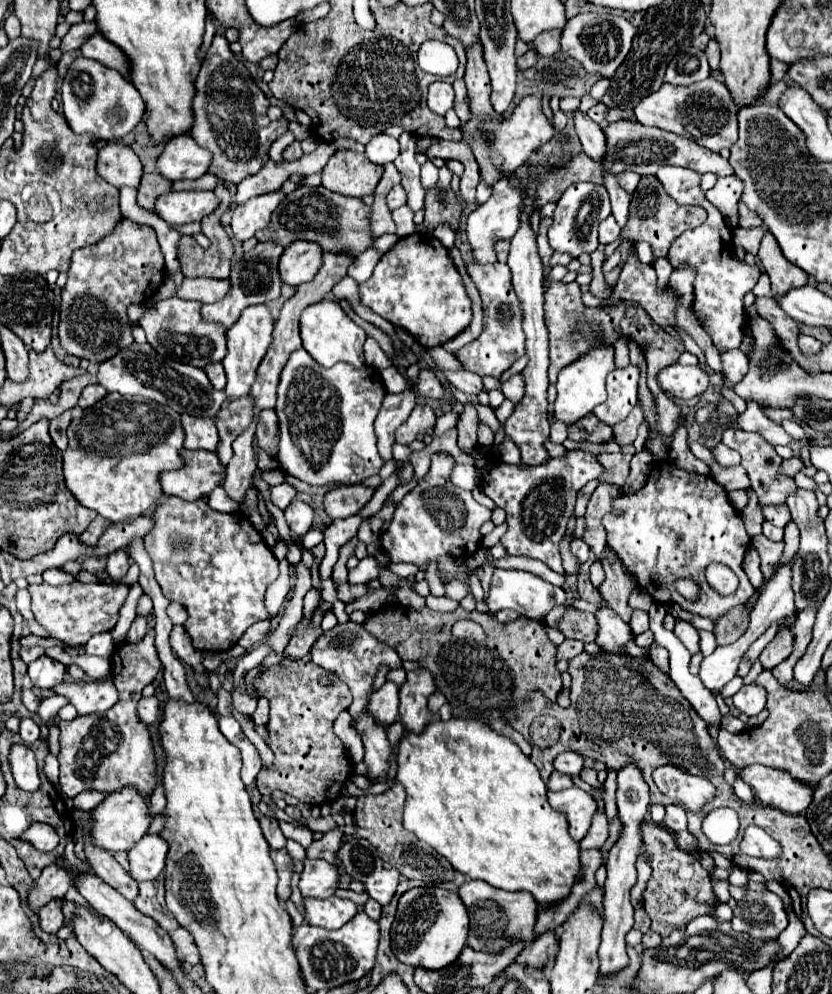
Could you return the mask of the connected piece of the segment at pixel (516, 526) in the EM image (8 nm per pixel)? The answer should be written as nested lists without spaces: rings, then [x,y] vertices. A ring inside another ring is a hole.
[[[474,447],[474,467],[480,477],[482,491],[506,511],[508,531],[502,535],[500,543],[508,555],[522,555],[540,559],[552,571],[564,573],[562,559],[558,553],[560,539],[566,535],[568,519],[574,511],[576,493],[590,481],[602,475],[602,467],[588,451],[566,451],[562,457],[548,457],[542,465],[520,467],[508,463],[496,463],[492,457],[484,457]]]

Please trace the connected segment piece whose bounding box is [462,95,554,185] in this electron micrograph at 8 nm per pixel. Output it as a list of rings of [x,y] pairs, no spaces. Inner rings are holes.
[[[528,95],[524,97],[514,113],[510,117],[502,117],[502,121],[490,121],[490,119],[476,119],[472,115],[472,119],[464,125],[462,129],[462,139],[466,143],[470,143],[476,159],[478,159],[478,165],[482,167],[482,175],[484,179],[494,185],[498,179],[500,179],[500,173],[496,171],[496,167],[490,163],[490,155],[492,153],[500,153],[504,157],[504,165],[502,165],[502,171],[514,171],[518,169],[540,145],[544,145],[546,141],[550,141],[554,137],[554,127],[550,125],[548,117],[542,113],[542,95]]]

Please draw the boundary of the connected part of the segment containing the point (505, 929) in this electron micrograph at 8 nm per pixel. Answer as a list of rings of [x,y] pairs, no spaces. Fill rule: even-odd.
[[[466,881],[458,889],[458,897],[462,899],[468,917],[470,917],[470,935],[468,935],[468,947],[476,951],[490,951],[500,953],[504,947],[510,947],[512,943],[524,941],[530,945],[534,941],[534,925],[538,917],[538,905],[532,895],[526,891],[510,893],[496,887],[490,887],[482,881]]]

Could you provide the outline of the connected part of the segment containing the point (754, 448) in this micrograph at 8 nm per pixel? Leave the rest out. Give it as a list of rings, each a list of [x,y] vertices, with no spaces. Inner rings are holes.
[[[728,427],[728,429],[722,433],[722,443],[724,443],[726,447],[730,447],[730,449],[736,449],[736,451],[742,455],[742,467],[748,471],[752,489],[756,491],[760,505],[784,503],[786,497],[796,491],[794,479],[780,475],[782,457],[780,457],[780,455],[774,451],[774,447],[772,447],[770,443],[766,443],[758,433],[748,433],[748,431],[742,431],[742,429],[738,429],[738,427]]]

